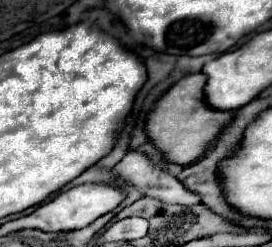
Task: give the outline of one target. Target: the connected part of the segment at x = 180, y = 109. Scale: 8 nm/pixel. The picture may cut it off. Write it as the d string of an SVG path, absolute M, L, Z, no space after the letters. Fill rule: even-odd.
M191 74L175 82L149 110L145 120L145 134L149 142L161 152L165 162L173 164L189 164L193 162L205 148L211 144L223 130L225 124L231 122L233 112L219 112L209 110L209 106L203 100L203 86L205 86L203 74Z

